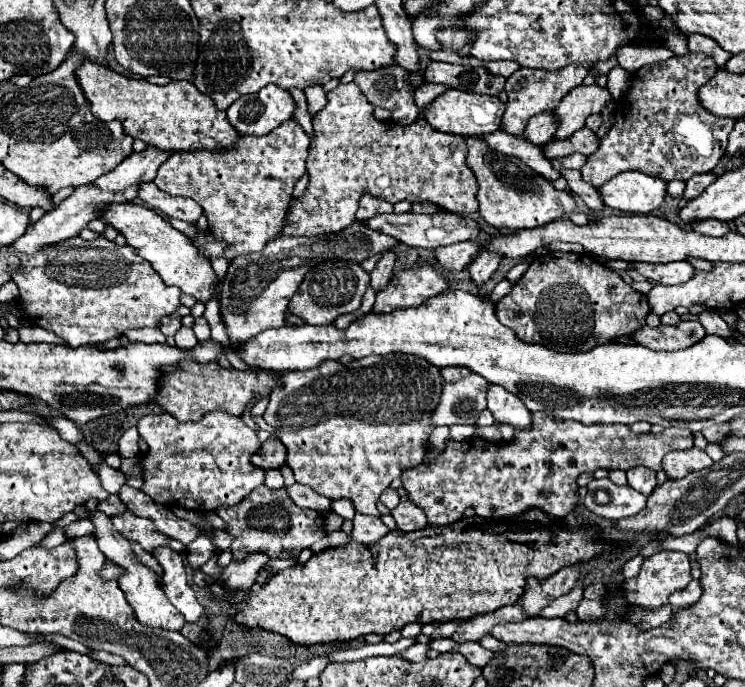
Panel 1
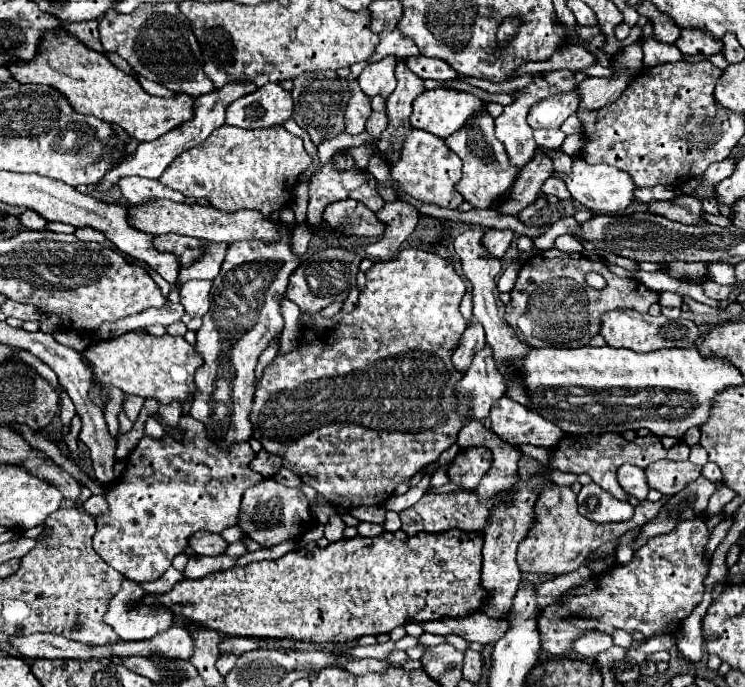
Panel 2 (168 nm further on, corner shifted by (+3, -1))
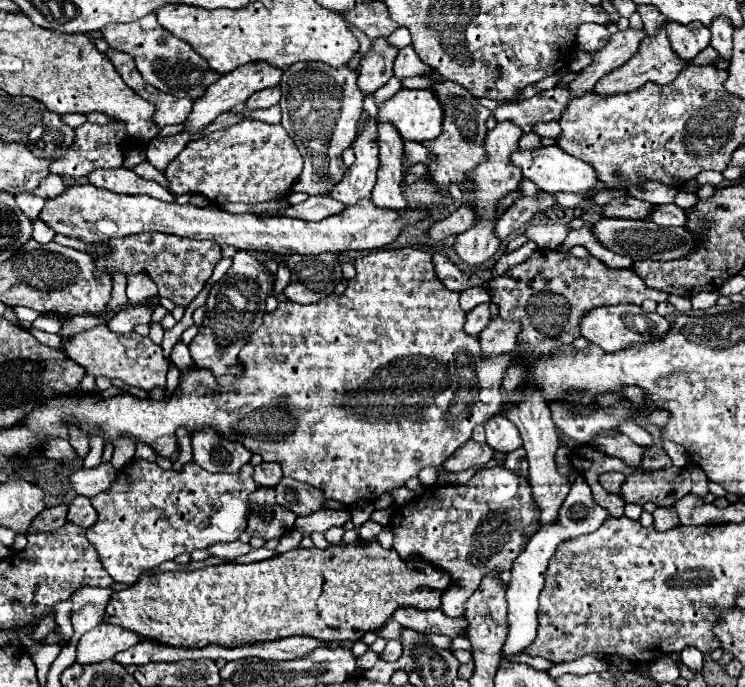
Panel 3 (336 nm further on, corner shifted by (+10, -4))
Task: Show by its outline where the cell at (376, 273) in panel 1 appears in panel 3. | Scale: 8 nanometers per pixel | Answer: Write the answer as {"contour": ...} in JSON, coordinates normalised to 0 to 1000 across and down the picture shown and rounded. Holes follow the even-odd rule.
{"contour":[[[507,180],[507,210],[510,210],[510,245],[507,262],[499,277],[499,294],[513,303],[540,306],[545,291],[537,277],[540,265],[540,236],[537,224],[542,221],[540,201],[526,180]]]}

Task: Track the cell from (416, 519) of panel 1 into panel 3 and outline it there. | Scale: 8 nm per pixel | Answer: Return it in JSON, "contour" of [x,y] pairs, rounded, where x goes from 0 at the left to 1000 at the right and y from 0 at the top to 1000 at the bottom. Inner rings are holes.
{"contour":[[[658,678],[634,693],[628,705],[599,705],[599,707],[580,707],[564,716],[553,731],[537,737],[526,754],[526,777],[529,777],[529,801],[540,815],[553,809],[569,812],[583,827],[601,833],[609,850],[599,856],[593,865],[593,891],[604,900],[623,897],[623,879],[631,862],[639,862],[647,841],[658,833],[679,833],[687,827],[687,818],[701,806],[706,789],[722,771],[722,737],[711,719],[709,696],[695,693],[693,687],[682,684],[679,678]]]}

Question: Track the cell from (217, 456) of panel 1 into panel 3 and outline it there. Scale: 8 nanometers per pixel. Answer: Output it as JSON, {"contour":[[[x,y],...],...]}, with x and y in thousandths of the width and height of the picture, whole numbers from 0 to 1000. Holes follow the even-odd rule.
{"contour":[[[177,670],[158,687],[148,716],[123,725],[123,737],[132,742],[132,760],[115,771],[115,783],[129,798],[137,824],[153,847],[177,853],[193,830],[234,815],[244,803],[279,798],[290,789],[319,786],[333,763],[333,722],[344,710],[346,707],[338,699],[338,675],[330,675],[319,690],[282,690],[260,672],[250,675],[244,687],[234,687],[217,684],[209,672]]]}

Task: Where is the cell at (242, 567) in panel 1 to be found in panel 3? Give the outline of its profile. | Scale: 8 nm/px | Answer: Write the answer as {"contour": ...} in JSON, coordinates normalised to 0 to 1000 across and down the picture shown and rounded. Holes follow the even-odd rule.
{"contour":[[[389,771],[384,780],[376,783],[376,792],[370,795],[370,803],[373,803],[373,806],[381,806],[381,803],[387,803],[387,801],[395,801],[395,798],[400,798],[403,786],[405,786],[405,774]]]}

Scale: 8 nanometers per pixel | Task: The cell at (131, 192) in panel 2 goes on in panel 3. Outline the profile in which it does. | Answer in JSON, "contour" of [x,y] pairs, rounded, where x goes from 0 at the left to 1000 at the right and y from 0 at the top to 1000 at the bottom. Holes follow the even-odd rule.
{"contour":[[[169,245],[121,250],[118,262],[121,262],[121,268],[126,268],[132,274],[142,274],[156,282],[199,282],[199,285],[220,291],[220,294],[234,291],[234,285],[220,271],[215,271],[207,262],[193,262]]]}

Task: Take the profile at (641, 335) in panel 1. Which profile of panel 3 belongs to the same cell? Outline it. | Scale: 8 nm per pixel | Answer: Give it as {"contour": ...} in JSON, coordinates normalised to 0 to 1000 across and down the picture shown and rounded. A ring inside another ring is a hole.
{"contour":[[[830,443],[830,445],[805,445],[792,451],[787,460],[781,460],[779,472],[779,486],[795,498],[803,501],[811,512],[830,512],[835,507],[862,501],[862,498],[875,498],[886,489],[891,489],[899,480],[899,469],[889,463],[886,457],[867,457],[859,445],[854,443]]]}

